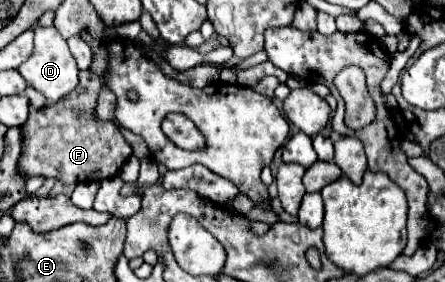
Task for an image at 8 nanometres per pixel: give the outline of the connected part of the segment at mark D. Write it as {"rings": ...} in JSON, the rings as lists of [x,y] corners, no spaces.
{"rings":[[[36,26],[34,30],[34,54],[18,68],[24,80],[42,92],[48,102],[58,102],[62,96],[70,94],[78,86],[78,66],[68,50],[66,40],[54,26]]]}

